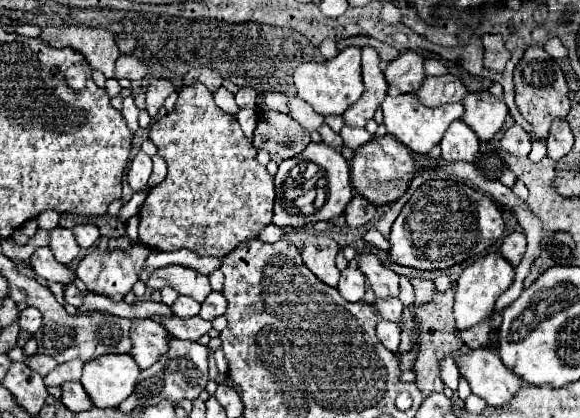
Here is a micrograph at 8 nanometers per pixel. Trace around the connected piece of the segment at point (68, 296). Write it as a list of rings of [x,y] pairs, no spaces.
[[[69,283],[69,285],[65,287],[65,301],[71,303],[71,305],[75,305],[75,307],[81,307],[81,305],[83,305],[85,295],[87,295],[87,293],[81,293],[73,283]]]

